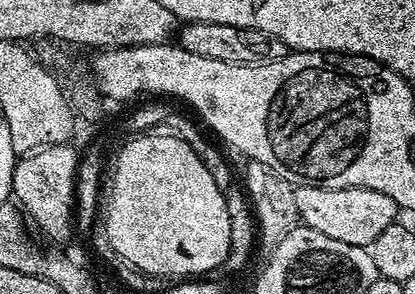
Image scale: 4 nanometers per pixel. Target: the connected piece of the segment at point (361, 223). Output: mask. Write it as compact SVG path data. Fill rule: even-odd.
M299 185L295 189L294 199L297 203L299 223L305 228L318 230L318 234L326 234L329 238L338 238L338 242L350 242L350 246L368 248L375 239L391 224L397 223L398 209L394 198L386 194L378 194L378 190L365 188L319 188L318 186Z

